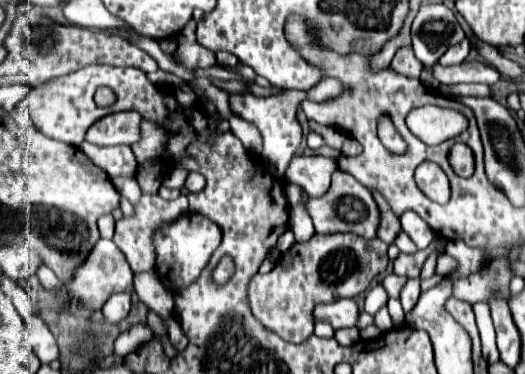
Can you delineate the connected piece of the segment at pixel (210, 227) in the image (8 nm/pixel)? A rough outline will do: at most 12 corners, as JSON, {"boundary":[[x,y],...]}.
{"boundary":[[187,212],[153,232],[157,276],[173,294],[191,286],[221,230]]}

